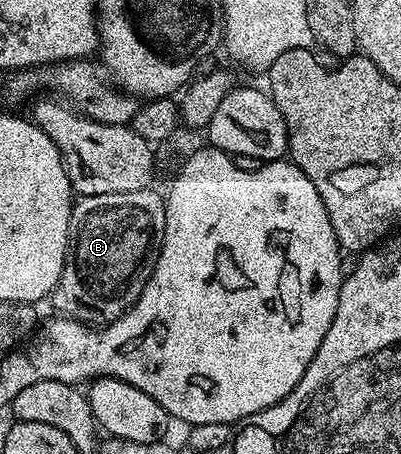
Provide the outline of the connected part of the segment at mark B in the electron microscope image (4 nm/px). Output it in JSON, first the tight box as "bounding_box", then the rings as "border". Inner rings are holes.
{"bounding_box":[50,187,166,327],"border":[[[149,187],[118,195],[77,196],[72,202],[68,254],[50,302],[57,314],[93,327],[117,321],[142,295],[160,254],[166,215],[165,198]]]}

